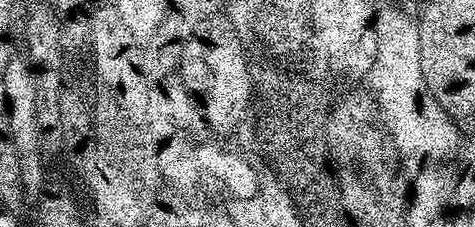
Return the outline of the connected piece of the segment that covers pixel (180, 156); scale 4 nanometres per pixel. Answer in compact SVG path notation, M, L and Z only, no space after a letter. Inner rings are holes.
M172 77L149 86L149 125L153 129L159 144L159 173L175 187L191 187L208 171L223 182L231 197L256 195L261 190L259 175L255 167L243 155L234 155L231 151L218 151L207 145L203 149L203 161L193 150L197 142L206 141L209 135L207 118L204 117L198 99L188 91L182 78Z

